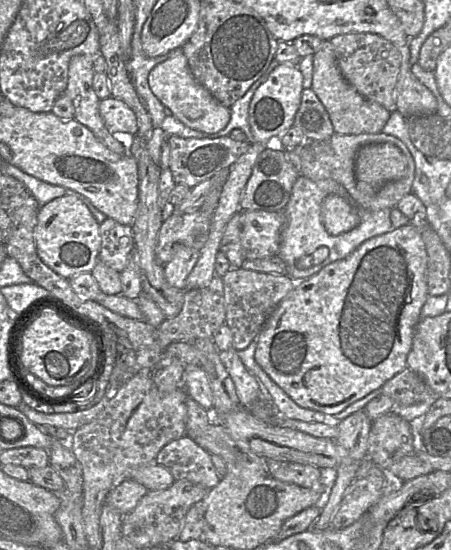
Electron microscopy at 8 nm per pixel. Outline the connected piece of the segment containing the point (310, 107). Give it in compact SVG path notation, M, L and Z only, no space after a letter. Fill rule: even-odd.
M311 88L302 91L293 127L303 133L305 142L325 141L334 134L329 114Z

